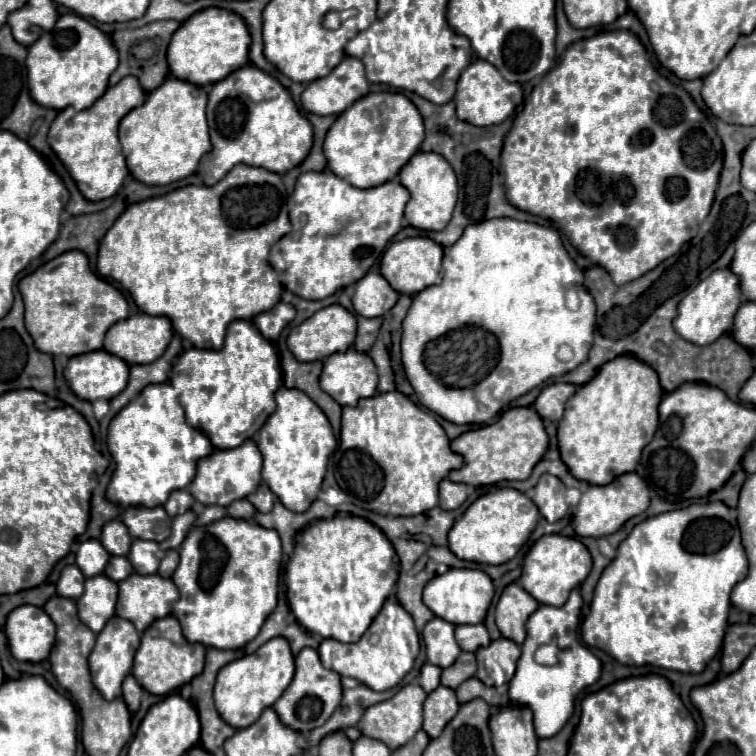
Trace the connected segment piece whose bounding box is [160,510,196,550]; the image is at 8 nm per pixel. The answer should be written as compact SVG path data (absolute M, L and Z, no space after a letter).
M188 510L186 514L176 516L172 520L172 534L168 536L168 540L164 540L164 544L160 544L160 548L164 548L164 550L172 550L172 548L178 550L194 524L196 524L196 514L192 510Z

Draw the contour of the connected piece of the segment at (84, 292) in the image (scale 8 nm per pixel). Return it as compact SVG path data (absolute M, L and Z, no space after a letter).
M70 250L46 262L18 284L26 306L26 328L36 348L52 356L78 356L102 348L108 328L128 318L128 302L108 282L98 278L80 250Z

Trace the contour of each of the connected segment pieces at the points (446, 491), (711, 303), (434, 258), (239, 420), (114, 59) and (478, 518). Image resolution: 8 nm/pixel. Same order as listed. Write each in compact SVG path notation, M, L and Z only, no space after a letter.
M448 478L440 482L440 508L442 510L456 510L466 502L466 484L454 484Z
M728 268L714 270L708 278L704 278L692 292L688 292L680 300L678 316L674 318L672 326L678 332L678 336L684 338L686 342L692 342L696 346L708 346L732 330L732 320L740 304L742 296L736 274L732 274Z
M418 236L418 238L406 238L402 242L392 242L382 256L380 274L388 280L388 284L392 284L392 288L396 288L396 292L416 296L424 288L442 282L440 266L442 266L442 246L438 246L430 238Z
M234 320L228 326L222 350L190 348L176 358L170 384L180 394L186 422L206 434L214 448L236 448L250 440L274 412L274 392L280 388L280 362L274 346L250 320Z
M64 14L54 24L52 32L46 32L28 46L26 70L28 88L36 104L52 110L64 110L68 106L76 110L90 108L108 88L108 78L118 66L118 50L112 40L84 20L78 14Z
M500 488L496 492L480 496L466 508L462 518L456 520L456 524L452 526L452 532L448 534L448 544L460 560L498 566L512 560L518 554L522 544L530 538L532 530L536 528L538 518L540 512L526 494L514 488Z

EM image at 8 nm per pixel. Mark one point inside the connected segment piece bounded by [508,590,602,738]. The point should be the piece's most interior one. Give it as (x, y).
(549, 691)

